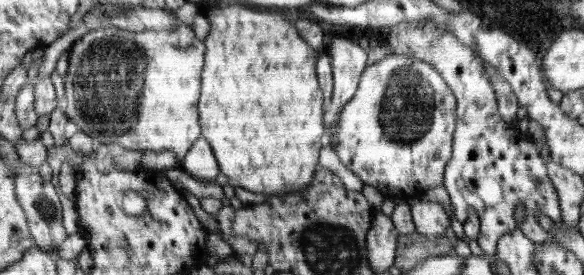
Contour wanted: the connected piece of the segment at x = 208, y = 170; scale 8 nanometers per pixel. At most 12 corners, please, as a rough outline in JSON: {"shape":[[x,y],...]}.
{"shape":[[200,137],[179,167],[210,182],[220,172],[206,138]]}

